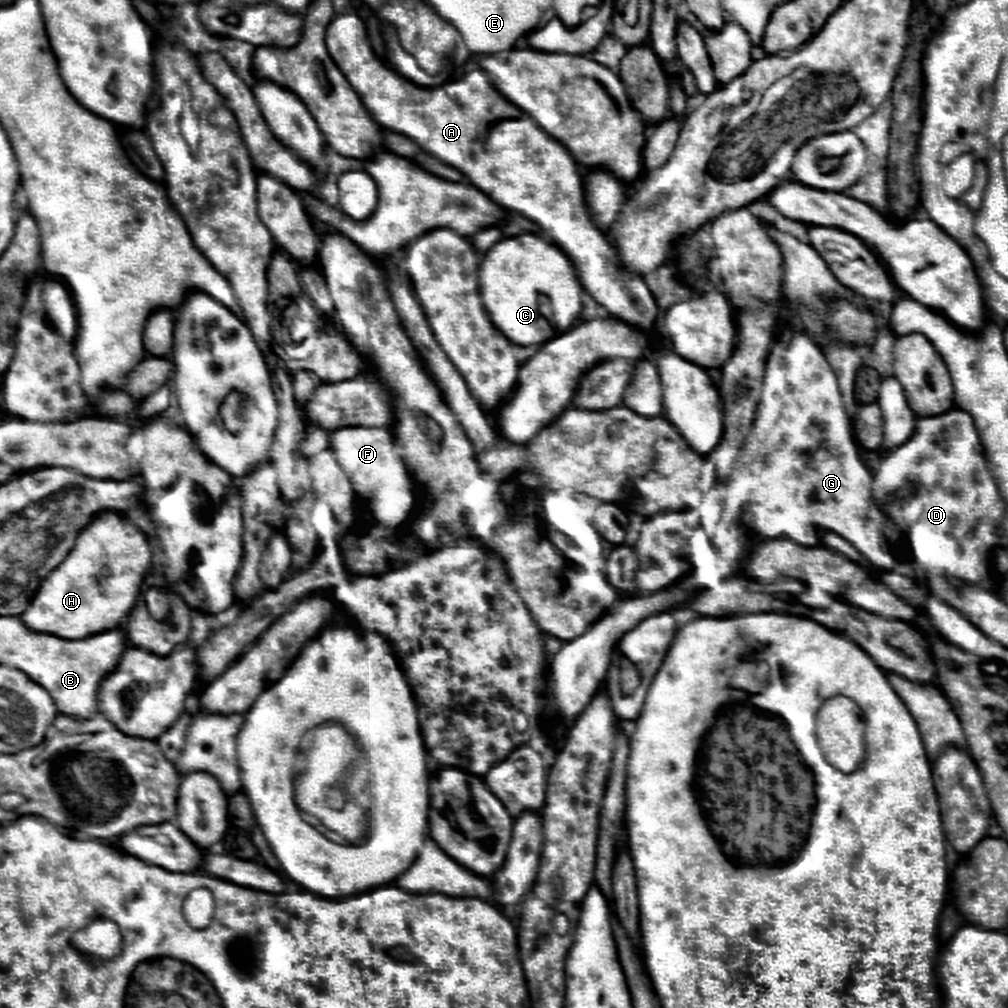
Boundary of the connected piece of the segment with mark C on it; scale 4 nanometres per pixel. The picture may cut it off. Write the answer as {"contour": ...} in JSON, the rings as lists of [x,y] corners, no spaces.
{"contour":[[[540,239],[504,240],[501,244],[494,245],[492,253],[485,260],[483,257],[482,267],[478,272],[484,311],[492,319],[496,331],[504,337],[505,341],[513,345],[521,344],[522,347],[528,348],[527,350],[547,344],[553,336],[557,335],[558,330],[573,327],[581,319],[580,311],[584,308],[584,300],[586,304],[586,296],[572,261],[547,239]]]}

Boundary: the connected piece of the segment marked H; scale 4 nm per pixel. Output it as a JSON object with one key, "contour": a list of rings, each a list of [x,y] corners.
{"contour":[[[116,514],[97,518],[80,535],[66,562],[62,562],[62,566],[58,566],[58,570],[54,570],[54,574],[50,574],[50,578],[40,585],[40,591],[24,612],[24,624],[32,632],[63,640],[89,640],[92,636],[119,629],[131,617],[133,608],[141,599],[145,587],[144,575],[151,564],[152,548],[134,525],[127,524],[124,518]]]}

